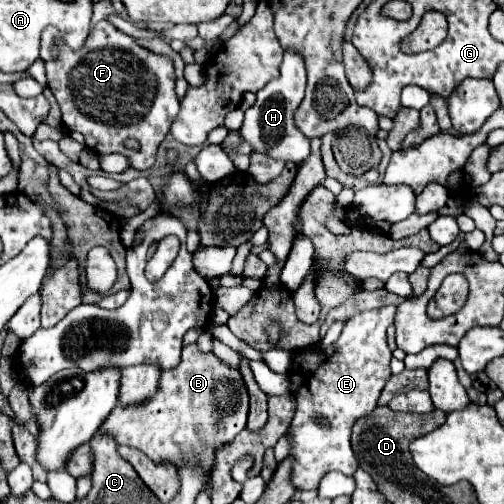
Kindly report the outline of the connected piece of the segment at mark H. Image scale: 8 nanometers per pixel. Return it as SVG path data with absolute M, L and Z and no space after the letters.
M286 49L278 79L272 79L264 89L260 89L256 93L258 97L256 103L244 113L244 125L240 133L254 147L254 151L292 163L302 163L310 155L310 139L304 137L294 125L294 111L304 99L304 87L306 87L304 59L296 51Z

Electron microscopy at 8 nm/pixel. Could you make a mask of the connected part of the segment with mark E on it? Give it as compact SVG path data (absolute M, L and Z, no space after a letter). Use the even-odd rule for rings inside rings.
M378 307L370 311L362 311L344 323L344 329L336 343L320 349L320 347L304 347L292 351L292 365L288 371L290 393L296 399L296 411L292 423L288 427L290 433L290 457L294 457L294 467L290 475L290 483L298 491L316 491L320 479L328 471L342 471L344 475L354 475L358 469L356 455L350 447L350 429L356 419L374 411L378 403L378 395L386 381L390 379L390 359L392 353L386 345L386 329L394 323L396 307Z

